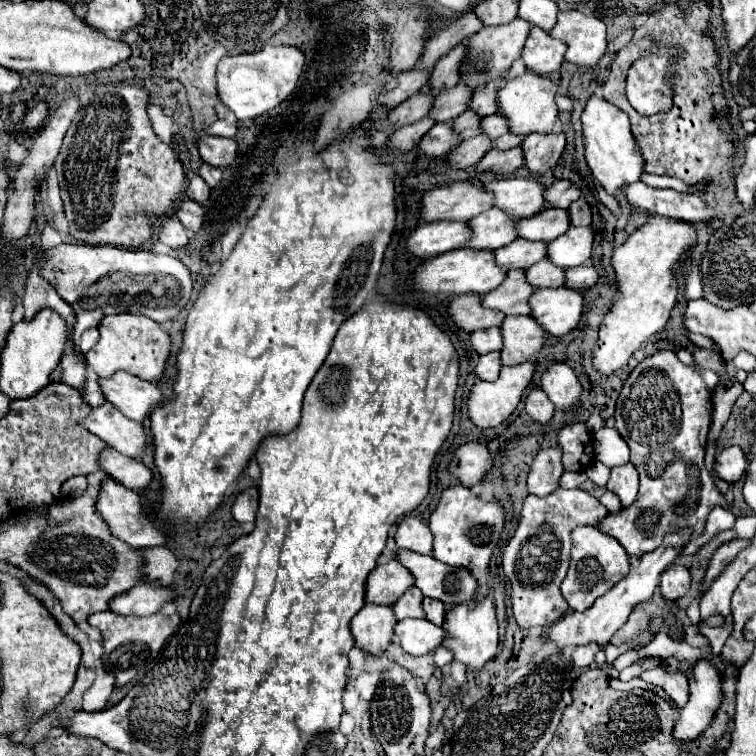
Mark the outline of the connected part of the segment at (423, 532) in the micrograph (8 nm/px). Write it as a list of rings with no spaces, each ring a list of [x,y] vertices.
[[[405,516],[397,530],[395,530],[395,542],[399,548],[413,550],[419,554],[431,554],[433,548],[433,534],[431,530],[415,516]]]

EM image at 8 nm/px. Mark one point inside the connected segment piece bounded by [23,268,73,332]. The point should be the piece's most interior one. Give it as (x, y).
(39, 293)

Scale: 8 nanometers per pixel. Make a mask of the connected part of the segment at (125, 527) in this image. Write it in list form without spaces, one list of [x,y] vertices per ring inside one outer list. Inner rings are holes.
[[[113,478],[101,480],[101,496],[97,498],[95,508],[97,508],[97,514],[105,520],[105,524],[109,524],[109,530],[113,532],[113,536],[117,536],[119,540],[123,540],[125,544],[129,544],[133,548],[161,546],[167,540],[167,536],[161,530],[157,530],[155,524],[145,516],[143,506],[141,506],[141,496],[129,488],[123,488]]]

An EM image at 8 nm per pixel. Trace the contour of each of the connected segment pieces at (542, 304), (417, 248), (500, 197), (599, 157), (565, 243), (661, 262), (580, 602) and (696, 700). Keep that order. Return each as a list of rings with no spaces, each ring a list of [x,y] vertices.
[[[569,288],[535,290],[529,298],[531,318],[551,336],[563,336],[573,330],[583,312],[583,296]]]
[[[431,222],[417,226],[407,238],[407,252],[415,258],[431,258],[455,248],[469,240],[467,222]]]
[[[507,178],[483,184],[485,190],[493,192],[493,206],[503,210],[509,218],[529,218],[541,212],[545,206],[543,186],[535,178]]]
[[[591,96],[585,104],[585,110],[581,114],[583,124],[583,144],[585,144],[585,160],[591,168],[595,180],[613,196],[621,190],[625,184],[633,184],[641,178],[643,172],[643,158],[641,152],[635,148],[635,140],[631,136],[629,118],[623,110],[609,104],[605,98]]]
[[[569,228],[557,240],[547,244],[547,260],[557,264],[559,268],[581,266],[589,260],[591,246],[593,246],[591,228]]]
[[[651,216],[625,240],[625,244],[615,248],[611,266],[615,272],[617,296],[599,326],[599,338],[593,348],[593,368],[599,374],[611,376],[621,370],[631,354],[667,324],[679,290],[679,262],[695,240],[693,226],[663,216]]]
[[[577,526],[571,532],[571,538],[573,538],[573,556],[569,572],[561,584],[561,592],[571,610],[583,612],[601,594],[609,592],[625,574],[629,574],[629,556],[615,538],[599,532],[593,526]]]
[[[697,660],[689,680],[689,702],[681,708],[673,736],[681,742],[695,740],[713,720],[721,704],[721,676],[711,662]]]

